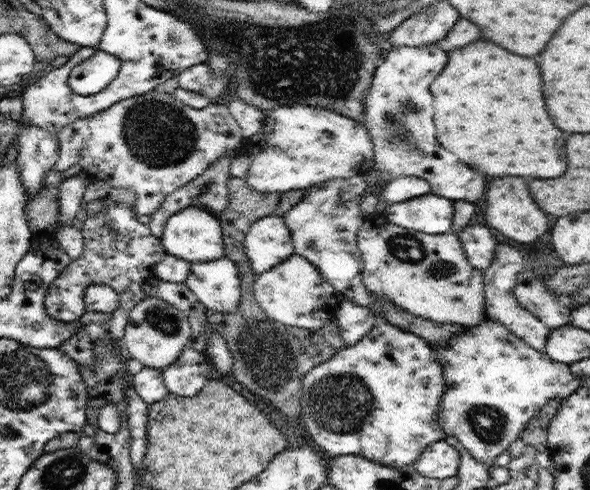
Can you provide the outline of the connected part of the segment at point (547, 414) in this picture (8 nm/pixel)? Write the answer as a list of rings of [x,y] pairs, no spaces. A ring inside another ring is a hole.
[[[553,397],[527,423],[522,433],[525,443],[532,445],[538,452],[548,451],[548,429],[550,421],[559,409],[560,400]]]

